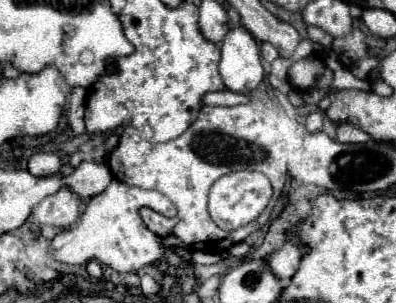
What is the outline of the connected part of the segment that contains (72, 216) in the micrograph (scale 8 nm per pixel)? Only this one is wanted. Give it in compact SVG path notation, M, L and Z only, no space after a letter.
M62 188L60 192L46 196L42 202L38 202L30 214L32 224L50 224L58 228L68 228L78 218L78 200L68 190Z

